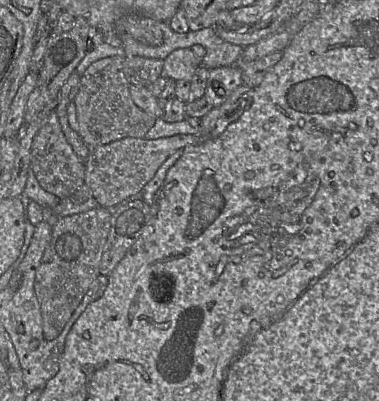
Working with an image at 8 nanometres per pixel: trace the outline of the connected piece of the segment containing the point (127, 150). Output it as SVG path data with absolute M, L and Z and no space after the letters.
M178 134L159 139L123 138L106 145L88 146L89 156L85 161L87 185L98 204L113 208L125 199L142 191L155 176L160 166L179 149L196 144L202 138L190 134Z

